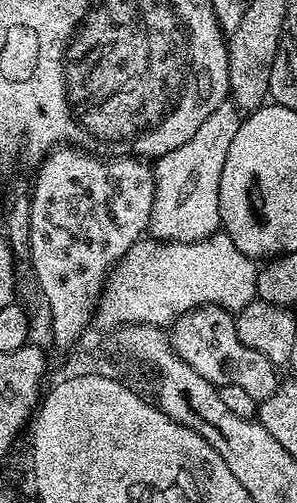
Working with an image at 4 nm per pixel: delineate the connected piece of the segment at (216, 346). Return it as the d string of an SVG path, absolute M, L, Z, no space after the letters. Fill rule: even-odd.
M205 304L202 308L192 308L173 321L167 332L171 346L195 374L203 374L207 382L218 386L243 386L251 398L263 401L277 389L278 369L259 350L251 350L239 338L239 330L234 313L218 304Z

